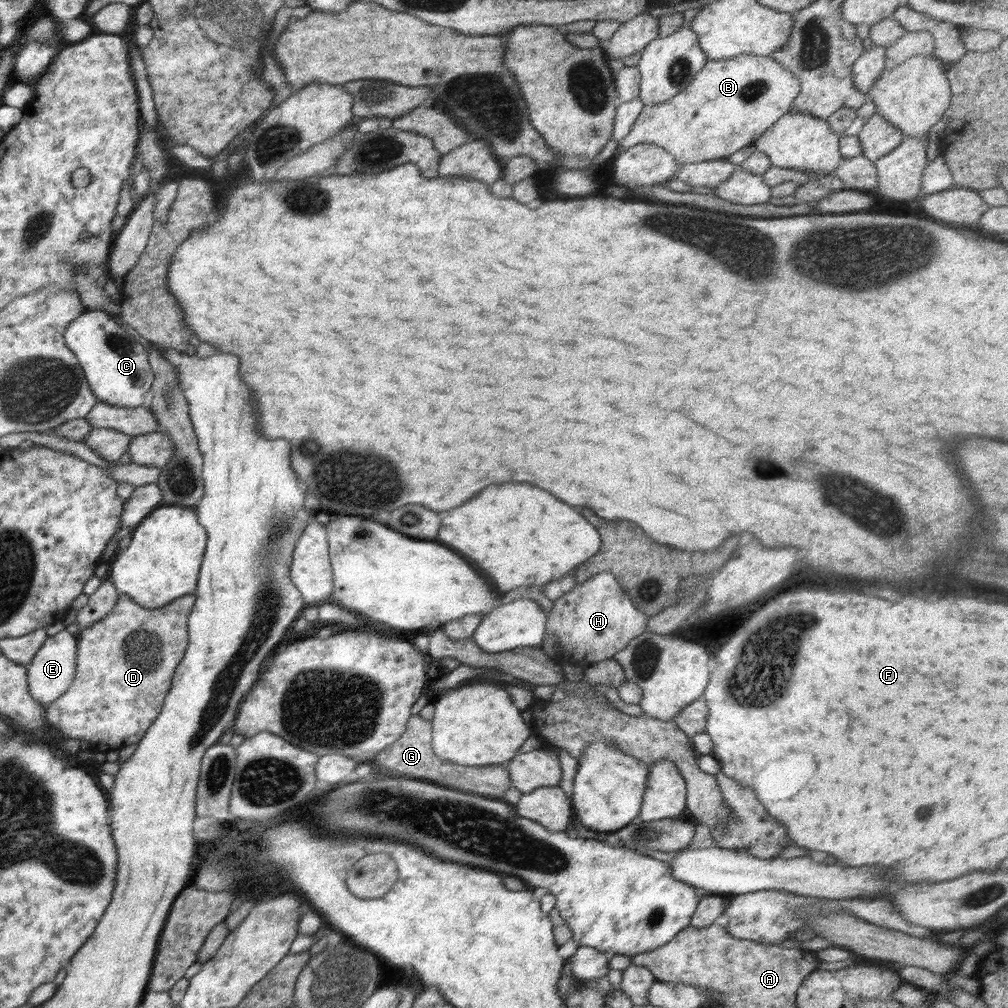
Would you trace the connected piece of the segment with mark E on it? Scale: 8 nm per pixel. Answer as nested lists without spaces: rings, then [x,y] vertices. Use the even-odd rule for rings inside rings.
[[[66,629],[47,637],[44,644],[37,650],[28,667],[29,693],[38,702],[49,705],[60,698],[70,686],[76,674],[77,635],[70,634]]]

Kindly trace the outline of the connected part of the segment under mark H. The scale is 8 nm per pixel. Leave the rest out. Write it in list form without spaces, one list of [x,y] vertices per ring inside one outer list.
[[[609,572],[595,574],[586,579],[586,582],[577,583],[569,593],[553,601],[551,611],[547,612],[546,638],[557,638],[561,652],[568,652],[572,660],[584,660],[588,664],[612,659],[629,642],[646,631],[646,624],[650,619],[649,615],[645,615],[634,606],[630,597],[621,589],[622,584],[615,574]]]

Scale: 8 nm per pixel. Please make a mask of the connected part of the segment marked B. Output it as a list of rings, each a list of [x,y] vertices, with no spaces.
[[[750,53],[722,59],[707,59],[696,78],[667,101],[643,105],[638,118],[631,126],[624,140],[618,142],[617,156],[632,146],[649,143],[667,150],[680,163],[697,163],[716,159],[726,159],[740,148],[757,141],[781,116],[791,109],[793,100],[798,96],[800,81],[772,57]]]

